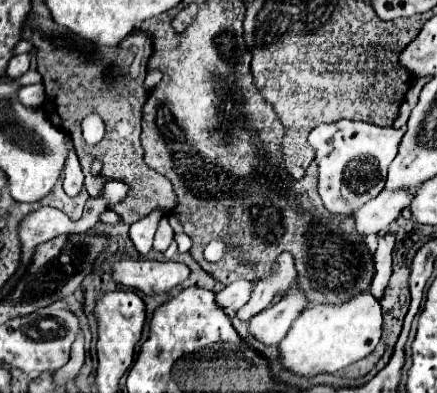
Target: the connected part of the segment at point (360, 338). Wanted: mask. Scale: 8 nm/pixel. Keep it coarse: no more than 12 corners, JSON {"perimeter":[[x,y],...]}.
{"perimeter":[[370,293],[304,309],[278,343],[312,377],[360,361],[382,337]]}

